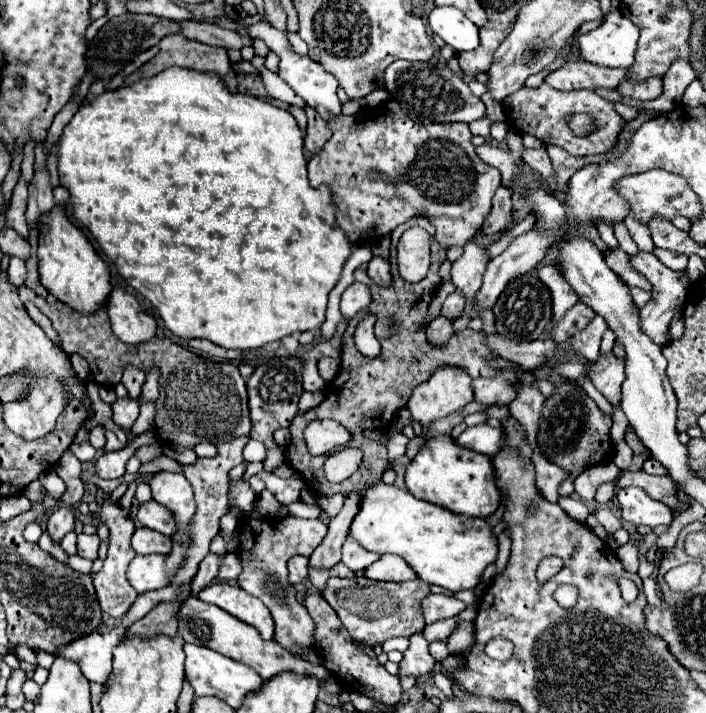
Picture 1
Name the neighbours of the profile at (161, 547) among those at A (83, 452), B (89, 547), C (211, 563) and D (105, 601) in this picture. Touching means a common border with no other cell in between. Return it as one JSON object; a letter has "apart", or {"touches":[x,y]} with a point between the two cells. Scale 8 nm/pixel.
{"A":"apart","B":"apart","C":"apart","D":{"touches":[131,543]}}

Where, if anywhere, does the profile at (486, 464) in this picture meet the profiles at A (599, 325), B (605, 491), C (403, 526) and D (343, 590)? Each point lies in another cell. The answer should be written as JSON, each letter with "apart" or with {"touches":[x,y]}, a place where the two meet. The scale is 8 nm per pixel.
{"A":"apart","B":"apart","C":{"touches":[443,507]},"D":"apart"}

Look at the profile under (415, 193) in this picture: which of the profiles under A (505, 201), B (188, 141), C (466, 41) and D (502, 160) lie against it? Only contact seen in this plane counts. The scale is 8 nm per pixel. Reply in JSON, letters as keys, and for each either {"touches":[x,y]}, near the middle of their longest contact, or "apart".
{"A":{"touches":[491,205]},"B":{"touches":[331,199]},"C":"apart","D":{"touches":[489,165]}}

